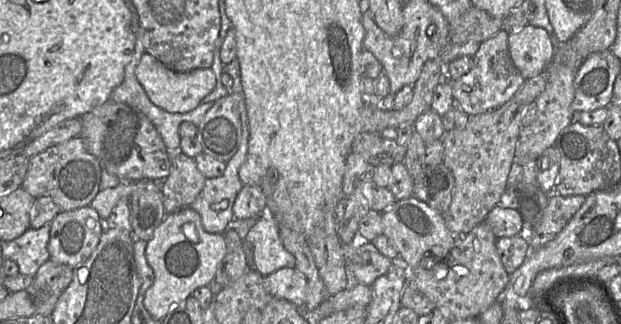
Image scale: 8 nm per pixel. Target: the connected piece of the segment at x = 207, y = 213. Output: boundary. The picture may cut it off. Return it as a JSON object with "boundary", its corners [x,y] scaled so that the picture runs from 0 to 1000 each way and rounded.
{"boundary":[[[377,287],[370,293],[380,315],[386,355],[390,426],[385,460],[366,500],[361,537],[354,546],[332,552],[327,583],[322,590],[314,620],[306,633],[306,639],[322,664],[327,707],[340,722],[361,722],[367,707],[369,688],[377,673],[375,633],[382,602],[391,577],[391,565],[385,552],[385,522],[399,472],[401,395],[391,290]]]}

